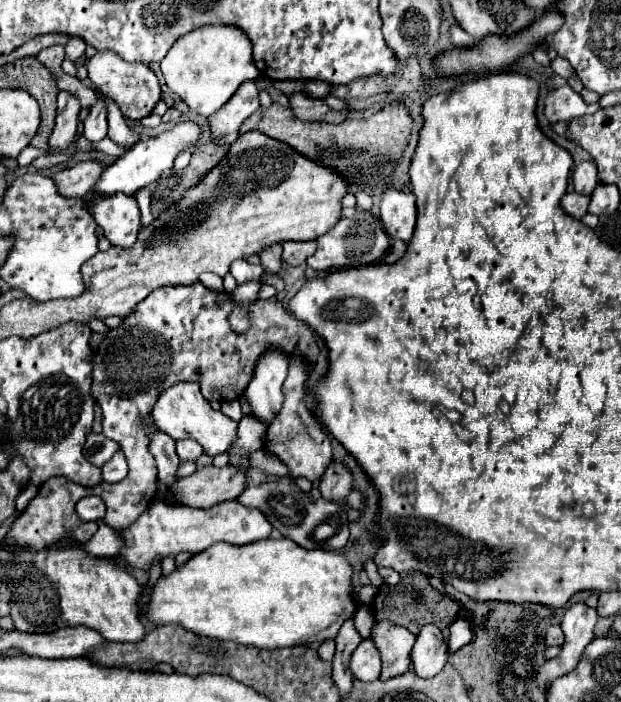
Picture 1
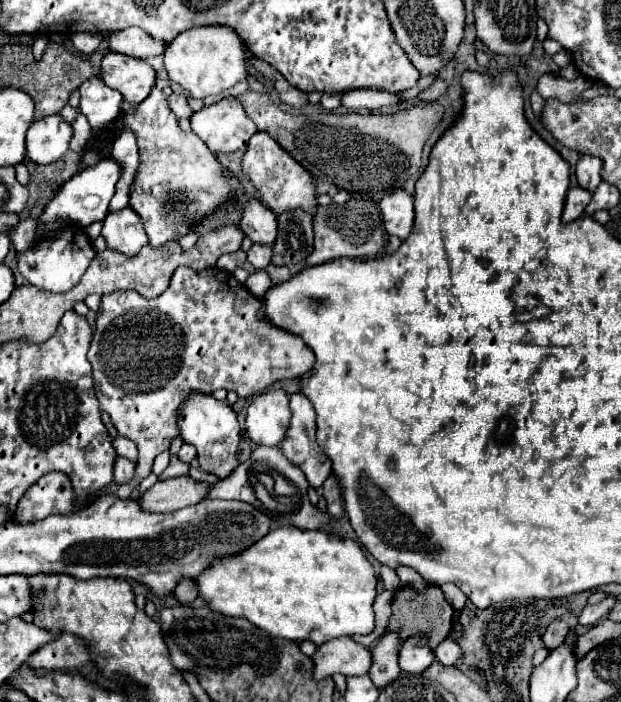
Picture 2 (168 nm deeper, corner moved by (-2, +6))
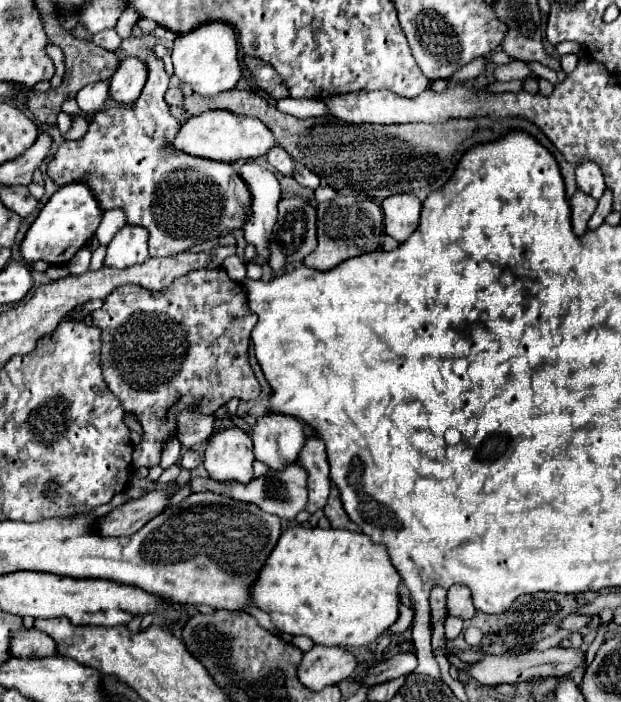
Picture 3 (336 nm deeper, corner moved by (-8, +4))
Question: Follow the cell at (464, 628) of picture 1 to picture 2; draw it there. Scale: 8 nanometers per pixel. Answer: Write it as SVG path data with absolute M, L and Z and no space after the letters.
M446 638L446 640L442 640L438 644L438 648L434 650L434 654L436 654L436 660L438 662L442 662L446 666L452 666L460 658L462 650L460 650L460 646L458 646L458 642L454 638Z

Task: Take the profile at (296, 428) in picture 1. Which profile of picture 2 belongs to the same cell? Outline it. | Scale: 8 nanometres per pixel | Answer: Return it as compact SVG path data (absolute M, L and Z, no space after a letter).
M296 392L290 396L290 412L290 428L286 430L286 436L278 448L294 466L306 474L314 488L320 488L322 482L332 474L332 462L324 460L324 454L316 444L314 408L304 394Z

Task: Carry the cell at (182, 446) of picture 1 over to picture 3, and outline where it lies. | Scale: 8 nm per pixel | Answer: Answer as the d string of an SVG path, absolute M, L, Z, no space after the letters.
M186 450L186 452L182 454L182 458L180 458L180 466L186 468L186 470L194 470L194 468L198 468L200 464L202 464L202 458L200 458L200 454L194 452L194 450Z

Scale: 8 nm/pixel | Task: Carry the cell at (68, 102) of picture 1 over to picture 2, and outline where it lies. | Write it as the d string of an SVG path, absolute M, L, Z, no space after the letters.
M58 114L34 122L26 138L28 160L36 164L50 164L60 160L70 148L72 134L72 124Z

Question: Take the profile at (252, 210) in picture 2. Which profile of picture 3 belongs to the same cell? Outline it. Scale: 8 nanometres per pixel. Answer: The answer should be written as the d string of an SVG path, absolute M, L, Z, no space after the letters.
M154 54L148 56L146 66L148 82L140 98L132 106L118 104L96 112L90 118L90 126L84 138L74 142L66 140L50 158L46 172L56 186L70 182L88 184L100 204L100 210L106 212L120 208L126 214L128 226L142 226L148 230L150 256L172 256L206 240L212 240L228 228L244 228L244 220L248 218L248 188L244 188L244 182L240 180L240 176L236 176L236 168L232 164L188 156L184 152L176 152L170 146L172 136L176 136L180 128L180 122L170 114L168 104L164 102L164 92L168 88L170 76L164 68L164 62Z

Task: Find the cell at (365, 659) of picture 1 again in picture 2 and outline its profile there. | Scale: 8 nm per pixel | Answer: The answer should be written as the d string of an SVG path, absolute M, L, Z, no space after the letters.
M338 638L322 644L312 656L314 678L326 678L332 674L362 676L368 674L372 666L372 652L356 644L352 638Z

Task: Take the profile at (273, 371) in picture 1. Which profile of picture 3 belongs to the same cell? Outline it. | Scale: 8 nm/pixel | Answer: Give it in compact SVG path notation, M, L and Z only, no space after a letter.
M264 414L252 430L256 460L280 472L298 460L298 454L306 442L304 424L292 420L292 416Z

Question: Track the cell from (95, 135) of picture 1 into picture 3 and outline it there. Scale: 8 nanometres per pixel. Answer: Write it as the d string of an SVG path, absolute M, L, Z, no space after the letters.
M96 82L96 84L84 86L84 88L78 92L78 96L76 96L80 110L86 112L86 114L94 114L94 112L98 112L100 108L104 108L106 98L110 96L110 94L108 94L108 88L110 88L108 82Z

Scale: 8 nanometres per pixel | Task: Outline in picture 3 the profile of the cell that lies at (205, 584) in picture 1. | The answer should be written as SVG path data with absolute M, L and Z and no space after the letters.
M296 526L280 536L268 564L252 586L252 602L256 608L268 612L272 622L290 636L310 636L314 644L322 646L368 646L396 622L400 582L402 578L392 566L384 544L372 544L372 538L344 528Z

